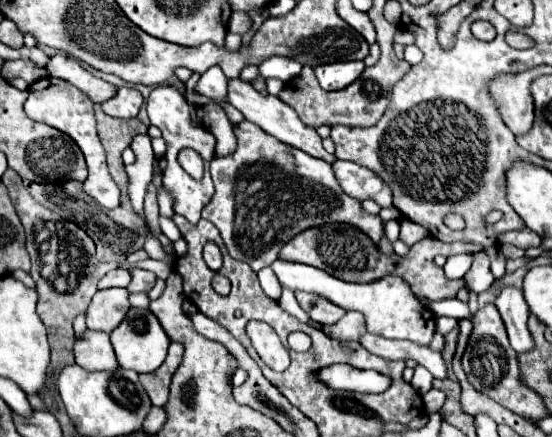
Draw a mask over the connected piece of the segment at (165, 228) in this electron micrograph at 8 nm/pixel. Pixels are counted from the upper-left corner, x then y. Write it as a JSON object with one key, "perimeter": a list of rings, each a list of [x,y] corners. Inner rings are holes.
{"perimeter":[[[163,216],[159,217],[159,225],[161,228],[162,233],[172,242],[176,242],[180,238],[182,238],[182,235],[177,228],[177,226],[174,224],[174,222],[171,219],[165,218]]]}

